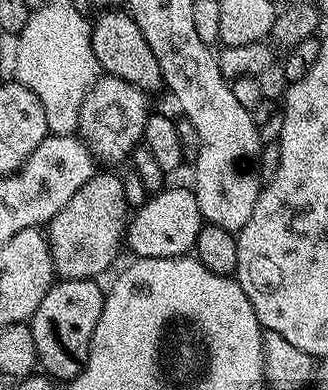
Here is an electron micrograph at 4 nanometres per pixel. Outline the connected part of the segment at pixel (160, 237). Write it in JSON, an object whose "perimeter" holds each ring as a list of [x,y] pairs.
{"perimeter":[[[190,186],[171,187],[154,192],[145,205],[130,216],[125,232],[125,243],[131,246],[132,256],[140,259],[160,259],[188,254],[197,241],[197,233],[205,222],[197,197]]]}

